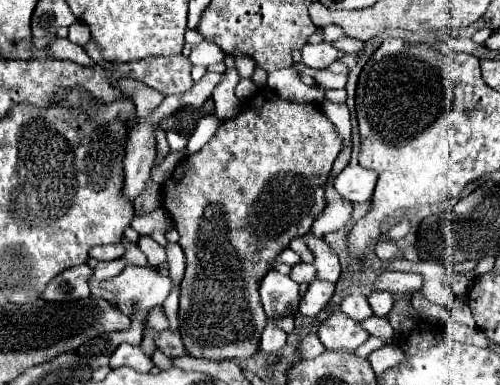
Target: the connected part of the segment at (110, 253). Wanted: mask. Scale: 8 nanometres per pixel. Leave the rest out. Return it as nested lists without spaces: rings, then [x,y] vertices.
[[[105,245],[105,247],[93,247],[89,251],[89,257],[95,257],[99,261],[109,261],[109,259],[115,259],[123,253],[125,253],[123,245]]]

